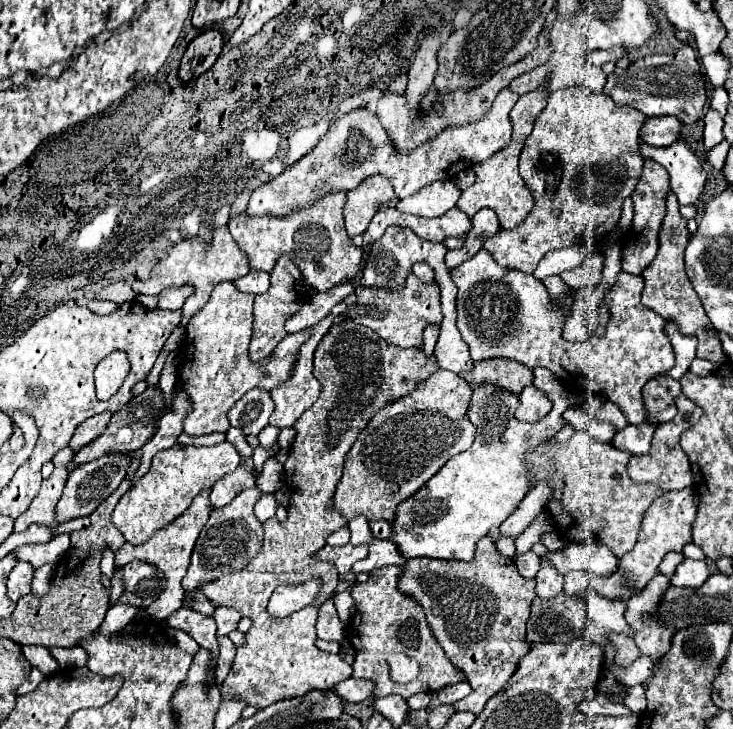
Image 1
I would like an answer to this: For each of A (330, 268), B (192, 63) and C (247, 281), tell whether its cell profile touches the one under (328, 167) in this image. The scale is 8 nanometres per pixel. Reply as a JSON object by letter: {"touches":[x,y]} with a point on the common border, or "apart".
{"A":{"touches":[295,211]},"B":"apart","C":"apart"}

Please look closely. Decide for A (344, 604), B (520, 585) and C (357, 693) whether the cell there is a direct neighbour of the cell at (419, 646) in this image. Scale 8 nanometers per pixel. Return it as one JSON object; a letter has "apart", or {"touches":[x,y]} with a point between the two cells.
{"A":{"touches":[354,609]},"B":{"touches":[429,625]},"C":{"touches":[368,679]}}

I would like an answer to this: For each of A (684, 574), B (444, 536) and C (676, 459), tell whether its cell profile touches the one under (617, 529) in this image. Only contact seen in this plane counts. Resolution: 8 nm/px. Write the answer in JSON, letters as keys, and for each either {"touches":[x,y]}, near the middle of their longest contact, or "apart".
{"A":"apart","B":{"touches":[530,462]},"C":{"touches":[640,483]}}

